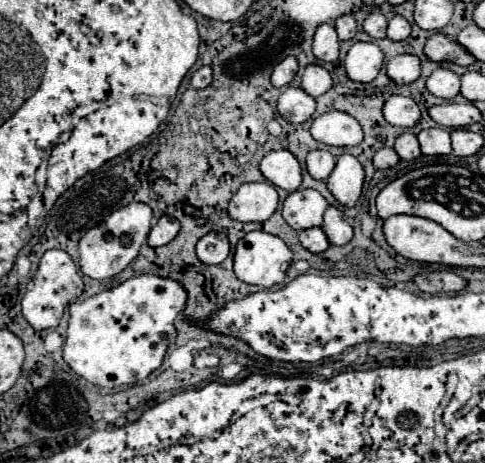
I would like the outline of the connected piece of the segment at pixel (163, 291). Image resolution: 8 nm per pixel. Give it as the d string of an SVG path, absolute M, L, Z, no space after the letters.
M135 276L69 308L69 328L63 360L87 382L101 388L129 386L147 378L163 362L167 346L175 342L175 316L187 306L187 290L161 276Z

